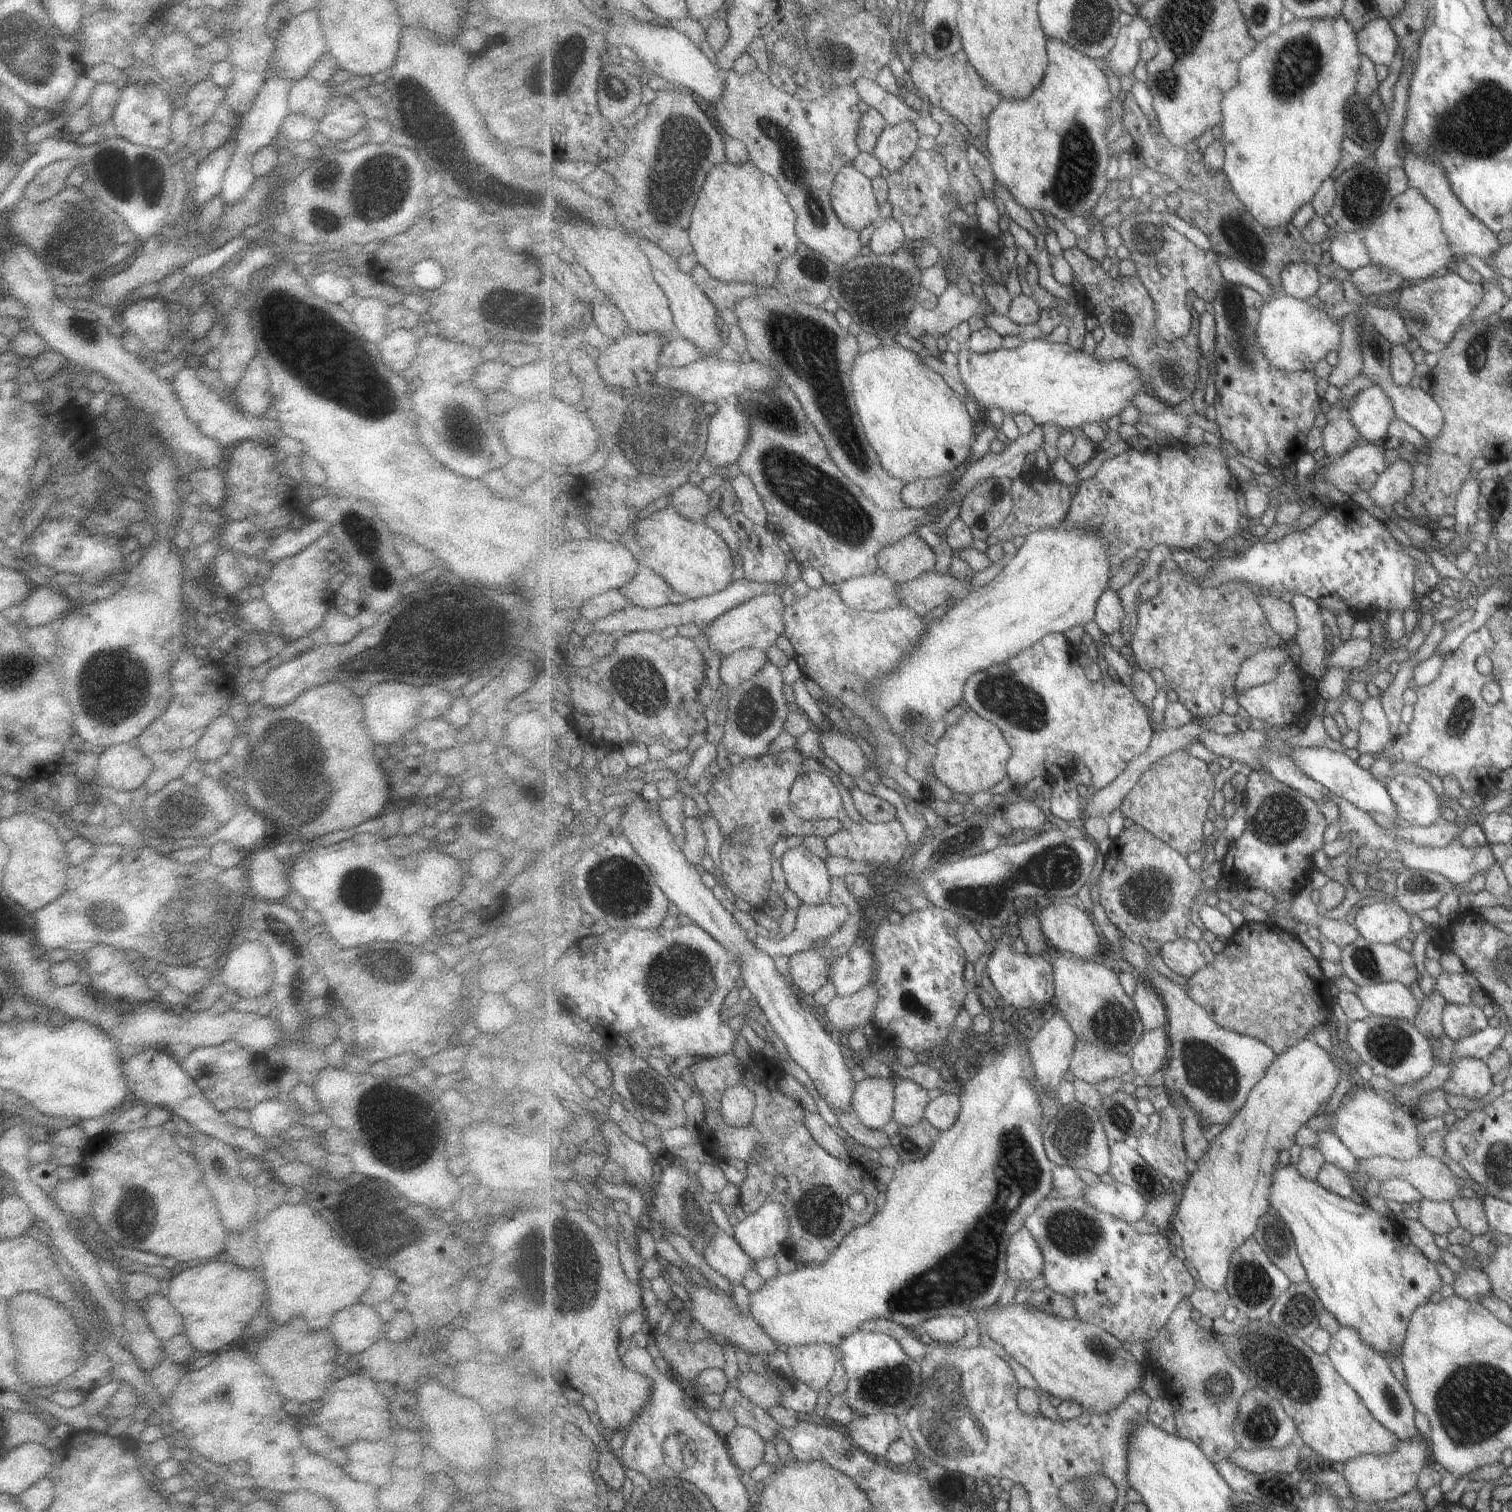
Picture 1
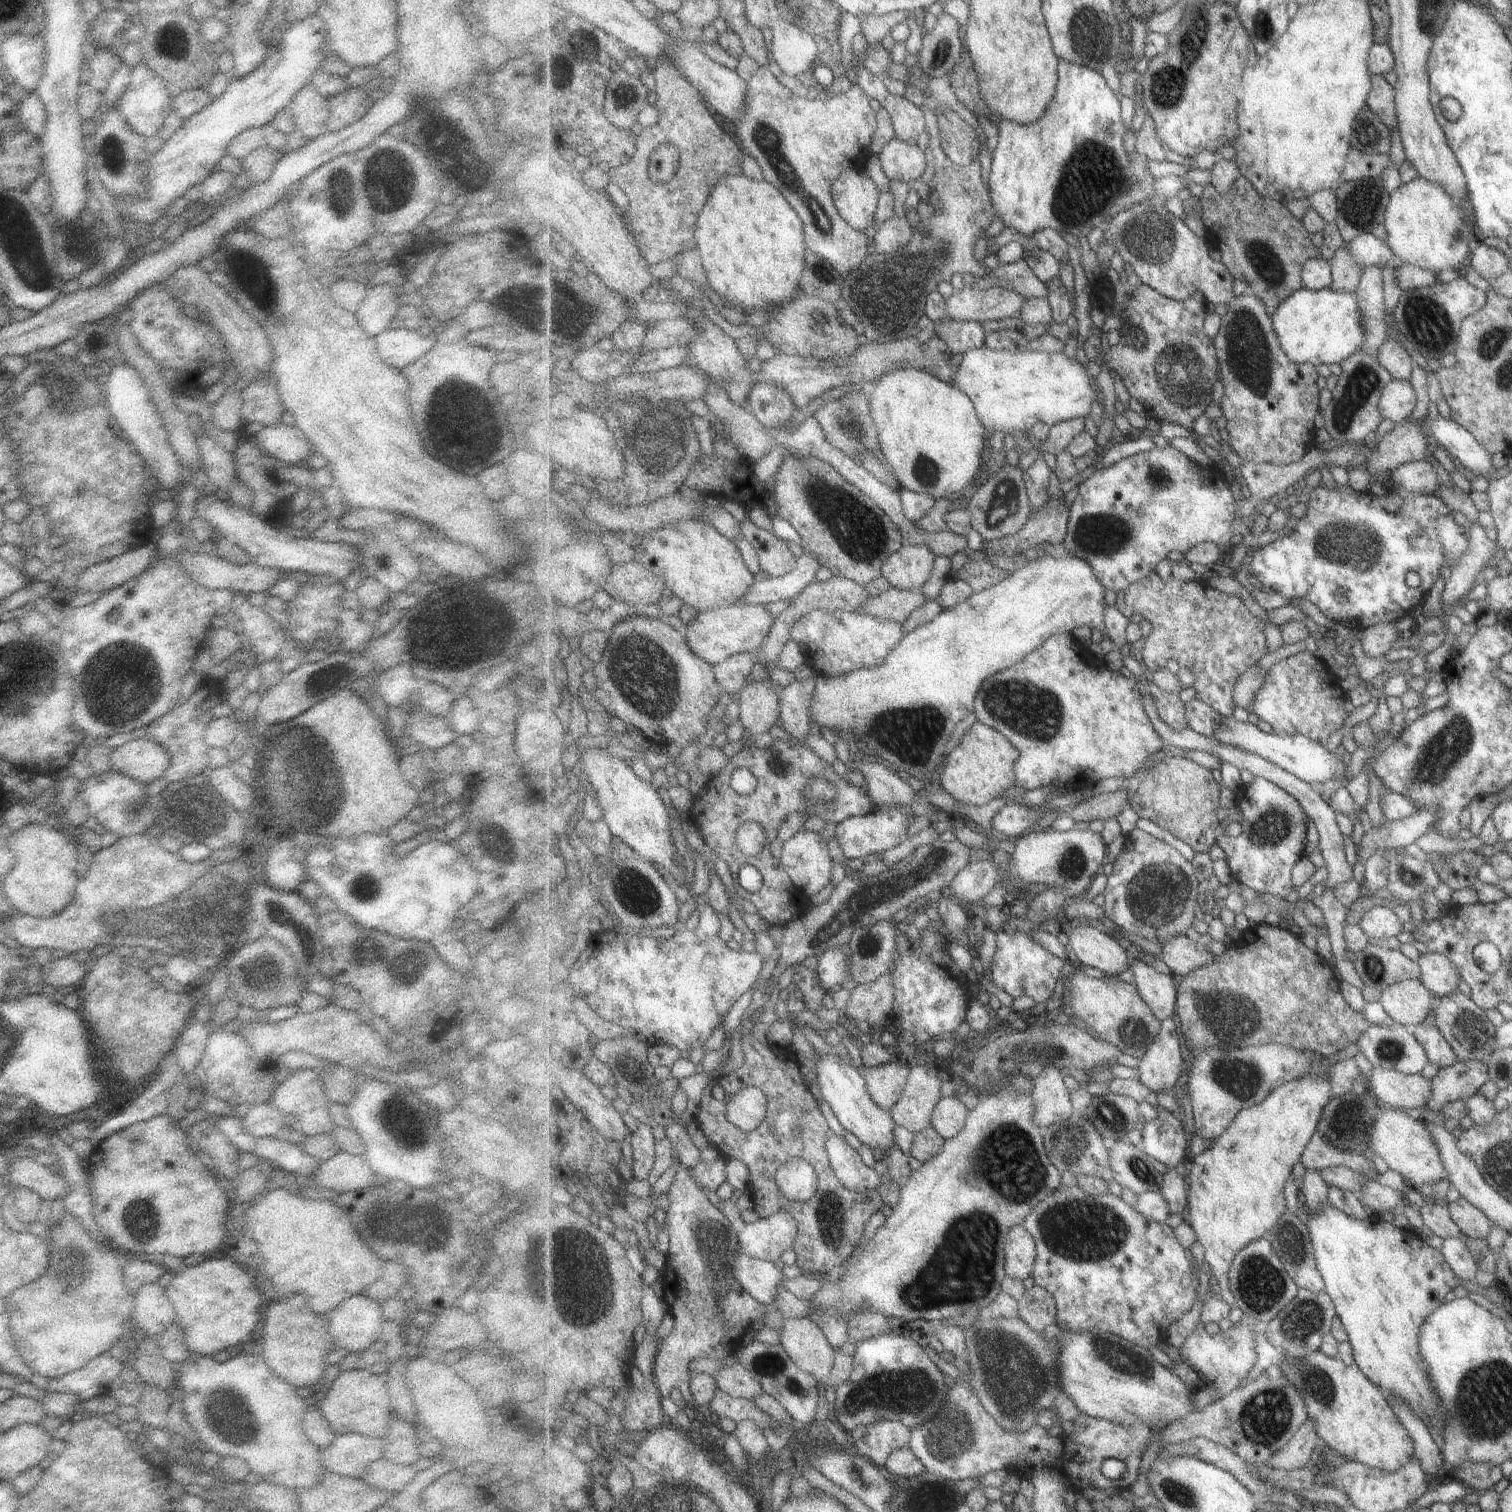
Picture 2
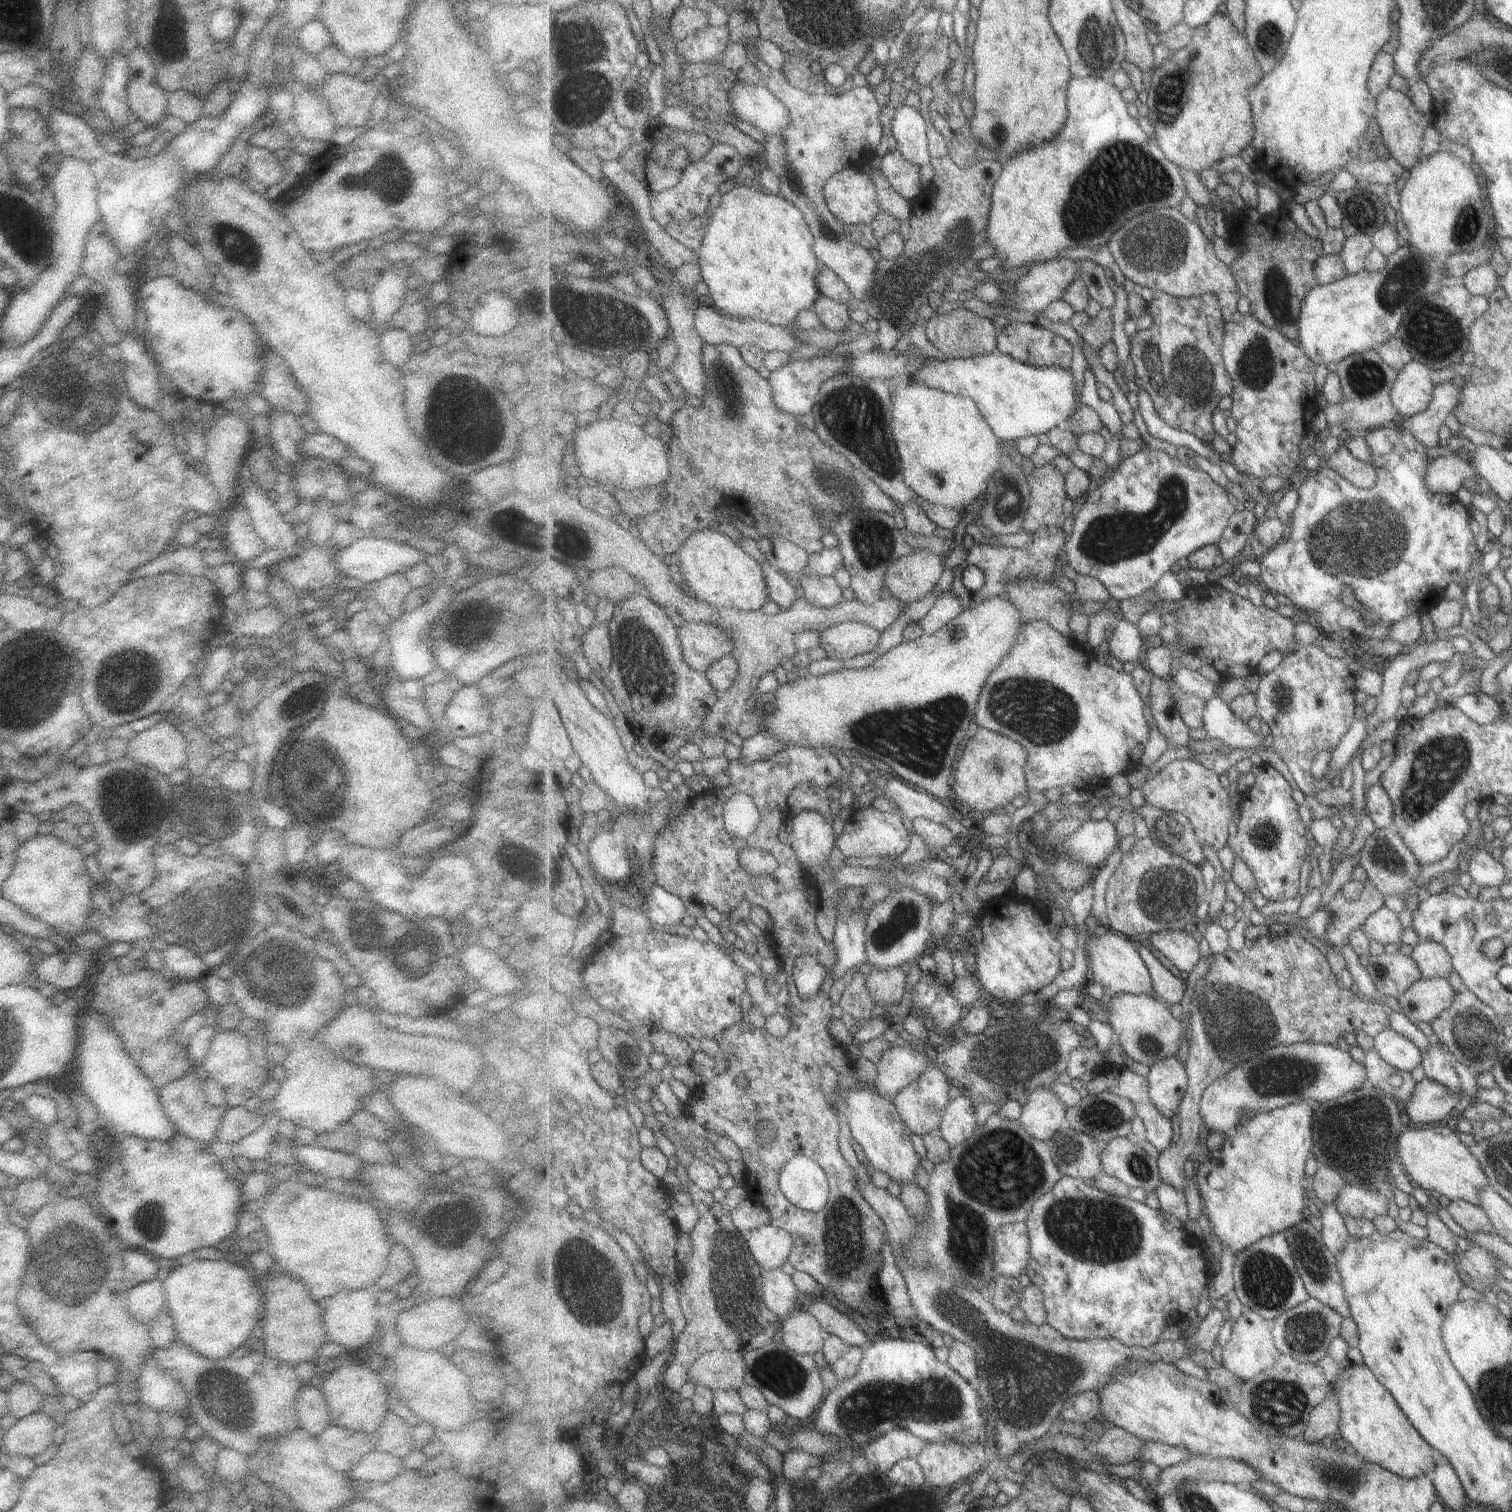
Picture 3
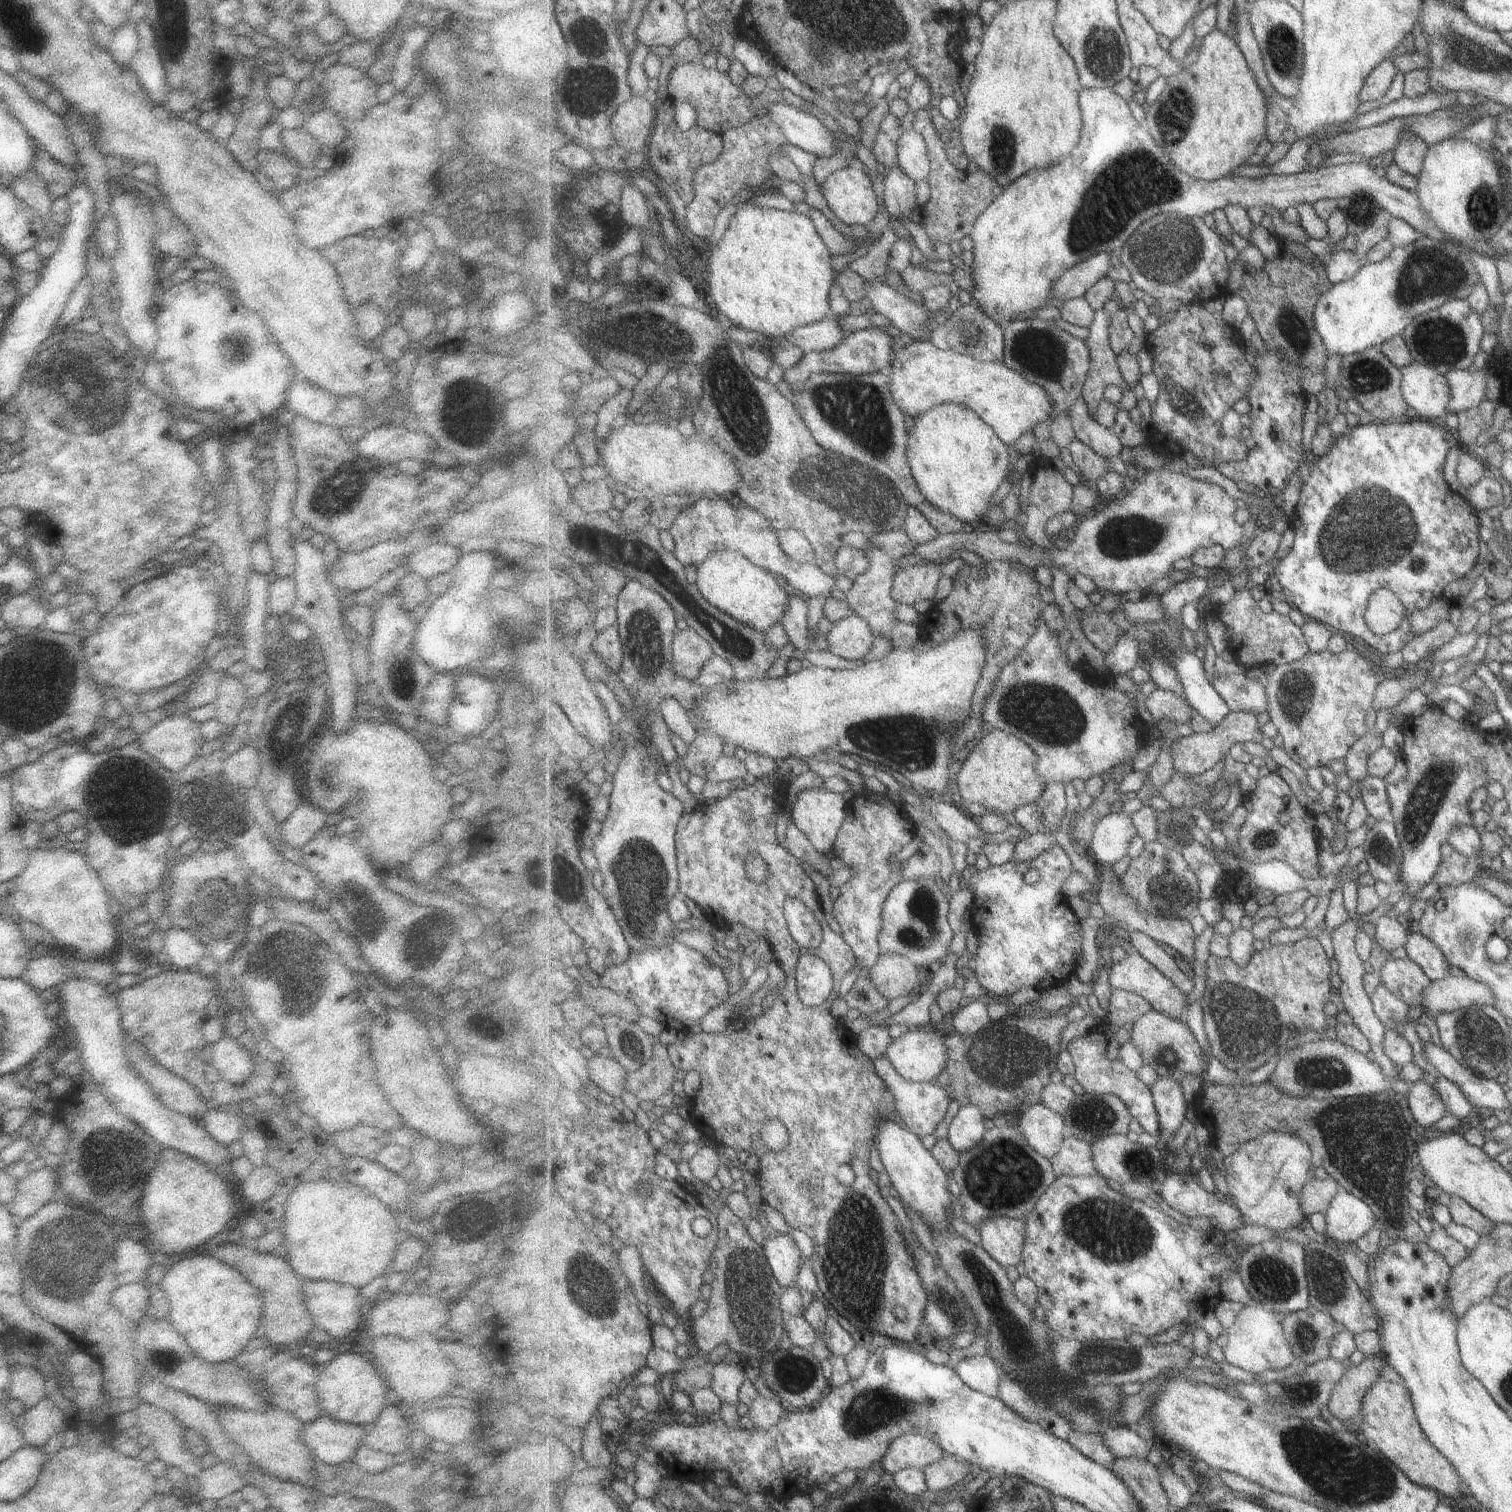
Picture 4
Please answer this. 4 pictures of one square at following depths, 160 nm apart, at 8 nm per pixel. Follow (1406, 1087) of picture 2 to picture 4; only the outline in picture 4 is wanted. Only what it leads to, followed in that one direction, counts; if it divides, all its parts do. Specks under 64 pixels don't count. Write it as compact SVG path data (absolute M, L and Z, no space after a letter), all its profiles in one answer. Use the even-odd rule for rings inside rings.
M1353 915L1351 919L1347 922L1341 924L1336 929L1333 930L1332 943L1334 944L1334 954L1333 956L1339 964L1338 974L1341 977L1342 983L1338 991L1340 992L1340 997L1343 1000L1345 1011L1353 1018L1353 1022L1361 1029L1361 1032L1369 1039L1372 1044L1371 1052L1374 1056L1373 1061L1375 1061L1382 1069L1383 1072L1389 1077L1394 1079L1398 1076L1398 1066L1394 1063L1390 1056L1383 1050L1384 1036L1388 1031L1386 1024L1376 1015L1374 1011L1374 1006L1369 997L1369 994L1365 992L1363 988L1363 976L1367 974L1365 970L1365 962L1359 956L1356 949L1356 936L1361 930L1359 926L1359 918L1361 915Z

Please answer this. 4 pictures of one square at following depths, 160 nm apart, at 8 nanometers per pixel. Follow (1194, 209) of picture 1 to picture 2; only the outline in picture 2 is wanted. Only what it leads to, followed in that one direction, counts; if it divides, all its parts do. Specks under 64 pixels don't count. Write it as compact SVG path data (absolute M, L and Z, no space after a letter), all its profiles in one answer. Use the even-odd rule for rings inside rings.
M1241 176L1226 195L1220 193L1213 184L1207 184L1200 199L1203 203L1203 225L1220 243L1223 261L1231 269L1235 279L1246 280L1247 293L1259 297L1266 304L1265 308L1270 315L1286 298L1304 288L1304 264L1309 259L1321 257L1322 249L1313 245L1310 232L1305 228L1302 219L1293 216L1287 203L1277 198L1262 197L1245 176Z

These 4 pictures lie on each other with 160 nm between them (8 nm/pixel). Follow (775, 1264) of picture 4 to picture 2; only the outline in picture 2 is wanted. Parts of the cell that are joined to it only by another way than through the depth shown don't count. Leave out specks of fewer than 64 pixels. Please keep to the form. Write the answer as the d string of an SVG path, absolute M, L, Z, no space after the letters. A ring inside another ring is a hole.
M787 1211L746 1224L738 1234L741 1252L764 1261L777 1262L787 1250L793 1250L798 1235L798 1222Z

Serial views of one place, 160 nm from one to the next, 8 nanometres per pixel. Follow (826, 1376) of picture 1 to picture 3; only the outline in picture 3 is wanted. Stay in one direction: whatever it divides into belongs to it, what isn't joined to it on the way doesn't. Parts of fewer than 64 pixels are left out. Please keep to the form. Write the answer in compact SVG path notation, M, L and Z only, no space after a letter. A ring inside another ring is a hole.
M800 1306L783 1319L781 1326L783 1342L791 1351L799 1354L823 1352L829 1332L805 1307Z

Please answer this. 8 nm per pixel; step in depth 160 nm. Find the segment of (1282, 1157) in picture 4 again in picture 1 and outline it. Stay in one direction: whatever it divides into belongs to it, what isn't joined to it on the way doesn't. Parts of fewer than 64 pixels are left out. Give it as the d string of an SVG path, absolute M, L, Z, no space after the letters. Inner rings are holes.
M1312 1038L1300 1040L1286 1051L1278 1053L1275 1062L1248 1096L1246 1105L1198 1159L1198 1169L1191 1174L1183 1188L1172 1225L1181 1236L1185 1262L1197 1273L1201 1286L1215 1292L1227 1286L1232 1254L1254 1236L1260 1220L1272 1206L1271 1194L1274 1174L1279 1165L1279 1150L1288 1151L1297 1144L1296 1136L1313 1116L1317 1116L1323 1102L1329 1100L1341 1076L1331 1051L1324 1050Z

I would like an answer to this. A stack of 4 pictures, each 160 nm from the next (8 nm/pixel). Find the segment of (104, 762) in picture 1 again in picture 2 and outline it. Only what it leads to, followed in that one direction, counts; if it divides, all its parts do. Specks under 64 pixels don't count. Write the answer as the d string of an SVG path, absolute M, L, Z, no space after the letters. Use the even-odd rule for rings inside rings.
M124 737L111 755L112 768L143 783L164 776L170 765L170 756L159 743L145 737Z

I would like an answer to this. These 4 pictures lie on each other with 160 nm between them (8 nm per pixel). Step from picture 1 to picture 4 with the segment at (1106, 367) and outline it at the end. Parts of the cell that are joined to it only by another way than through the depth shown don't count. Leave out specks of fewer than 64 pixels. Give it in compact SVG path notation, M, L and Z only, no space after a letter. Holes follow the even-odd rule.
M915 341L907 346L900 347L896 358L891 364L891 390L893 400L899 408L913 420L927 412L930 408L943 403L957 403L973 409L993 430L1001 437L1005 444L1013 445L1025 432L1033 430L1037 422L1053 420L1054 404L1041 385L1030 381L1025 375L1012 369L1009 365L999 361L980 361L972 356L956 353L934 345L931 341Z

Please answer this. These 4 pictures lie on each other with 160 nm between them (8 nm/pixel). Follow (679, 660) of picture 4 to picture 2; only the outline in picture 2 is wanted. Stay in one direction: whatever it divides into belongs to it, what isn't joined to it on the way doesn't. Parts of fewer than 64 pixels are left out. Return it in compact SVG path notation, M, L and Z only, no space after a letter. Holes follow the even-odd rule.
M735 603L728 607L717 607L711 611L698 613L694 620L689 620L683 627L688 645L697 656L712 665L719 664L737 653L757 651L776 622L776 616L771 614L765 605L765 603L758 605Z

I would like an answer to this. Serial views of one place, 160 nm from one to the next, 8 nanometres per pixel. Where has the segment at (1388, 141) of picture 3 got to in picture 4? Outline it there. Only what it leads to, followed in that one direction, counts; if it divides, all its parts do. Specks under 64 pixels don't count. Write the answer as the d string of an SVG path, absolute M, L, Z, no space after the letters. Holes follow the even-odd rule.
M1405 130L1400 138L1400 145L1395 150L1395 162L1401 170L1417 177L1422 171L1428 150L1429 145L1420 136Z

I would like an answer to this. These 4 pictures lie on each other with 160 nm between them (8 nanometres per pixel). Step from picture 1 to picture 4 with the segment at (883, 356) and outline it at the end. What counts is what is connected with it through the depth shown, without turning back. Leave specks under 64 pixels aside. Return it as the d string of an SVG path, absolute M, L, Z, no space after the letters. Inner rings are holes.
M943 403L915 417L909 436L908 459L920 491L937 508L956 516L964 523L975 522L986 516L991 500L1005 480L1008 471L1017 463L1010 446L973 409L957 403Z

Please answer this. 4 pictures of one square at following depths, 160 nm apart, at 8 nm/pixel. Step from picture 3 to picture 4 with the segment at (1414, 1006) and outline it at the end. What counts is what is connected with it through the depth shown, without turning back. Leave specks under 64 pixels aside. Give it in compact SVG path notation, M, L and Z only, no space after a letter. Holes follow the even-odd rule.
M1453 977L1435 979L1425 990L1421 1009L1427 1009L1436 1016L1443 1011L1452 1011L1471 1006L1493 1005L1492 990L1479 981L1469 977Z

